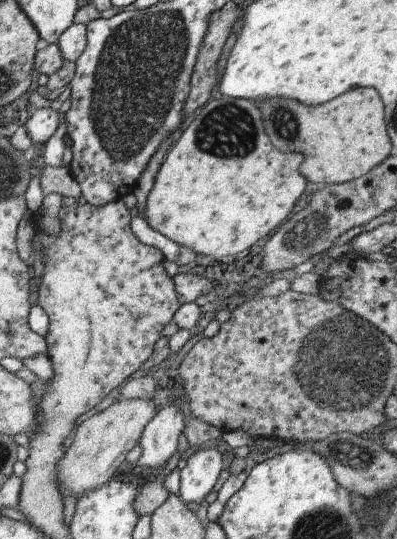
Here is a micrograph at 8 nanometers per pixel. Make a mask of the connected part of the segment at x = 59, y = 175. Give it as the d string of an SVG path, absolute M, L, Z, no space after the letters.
M42 163L41 167L40 187L45 196L60 193L63 197L74 197L78 202L81 201L79 183L71 176L68 167L52 167L46 163Z

